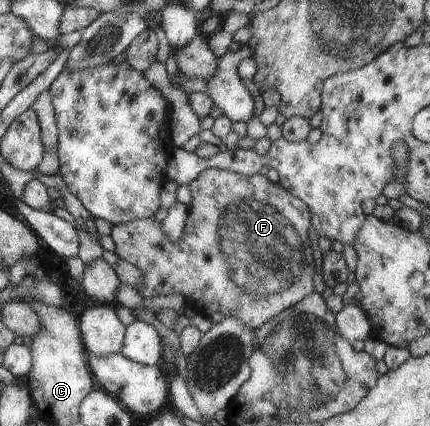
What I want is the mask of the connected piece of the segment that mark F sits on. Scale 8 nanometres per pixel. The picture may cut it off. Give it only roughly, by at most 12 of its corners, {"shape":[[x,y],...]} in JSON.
{"shape":[[257,171],[189,182],[182,236],[113,225],[144,299],[248,328],[314,292],[310,208]]}

